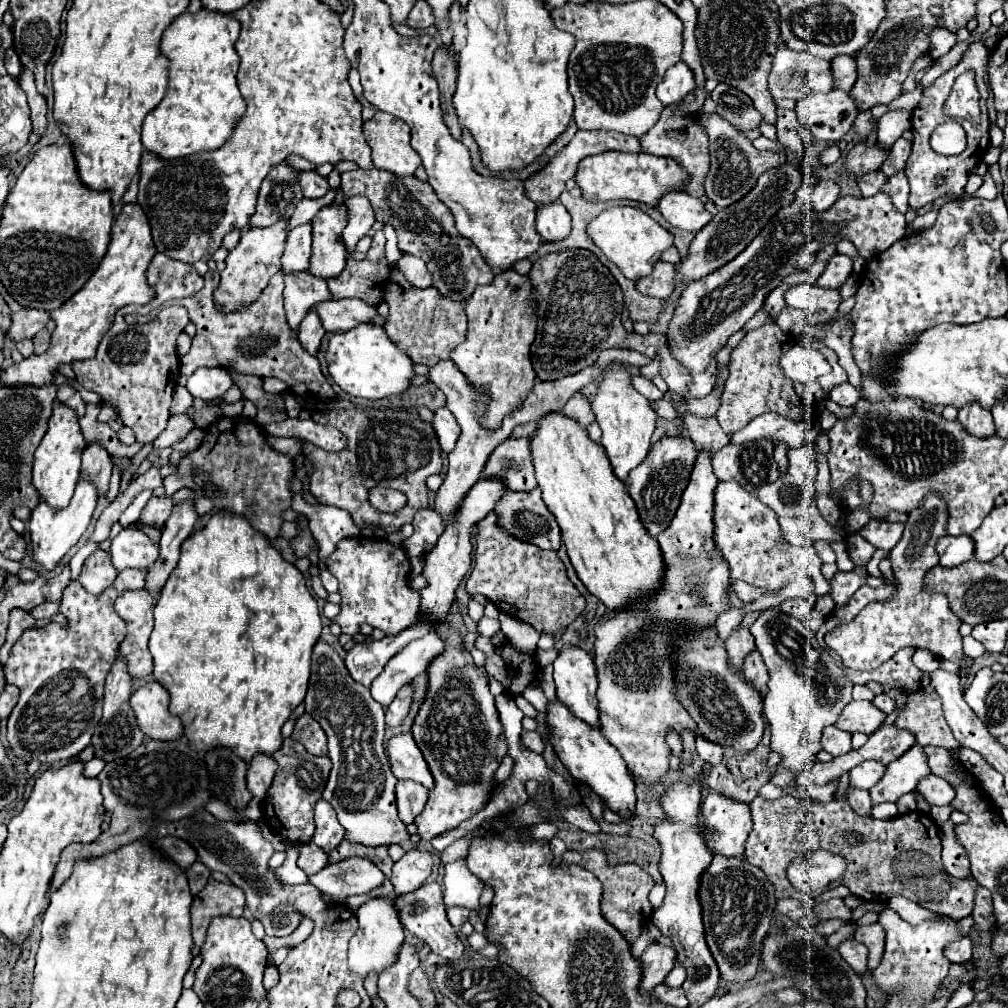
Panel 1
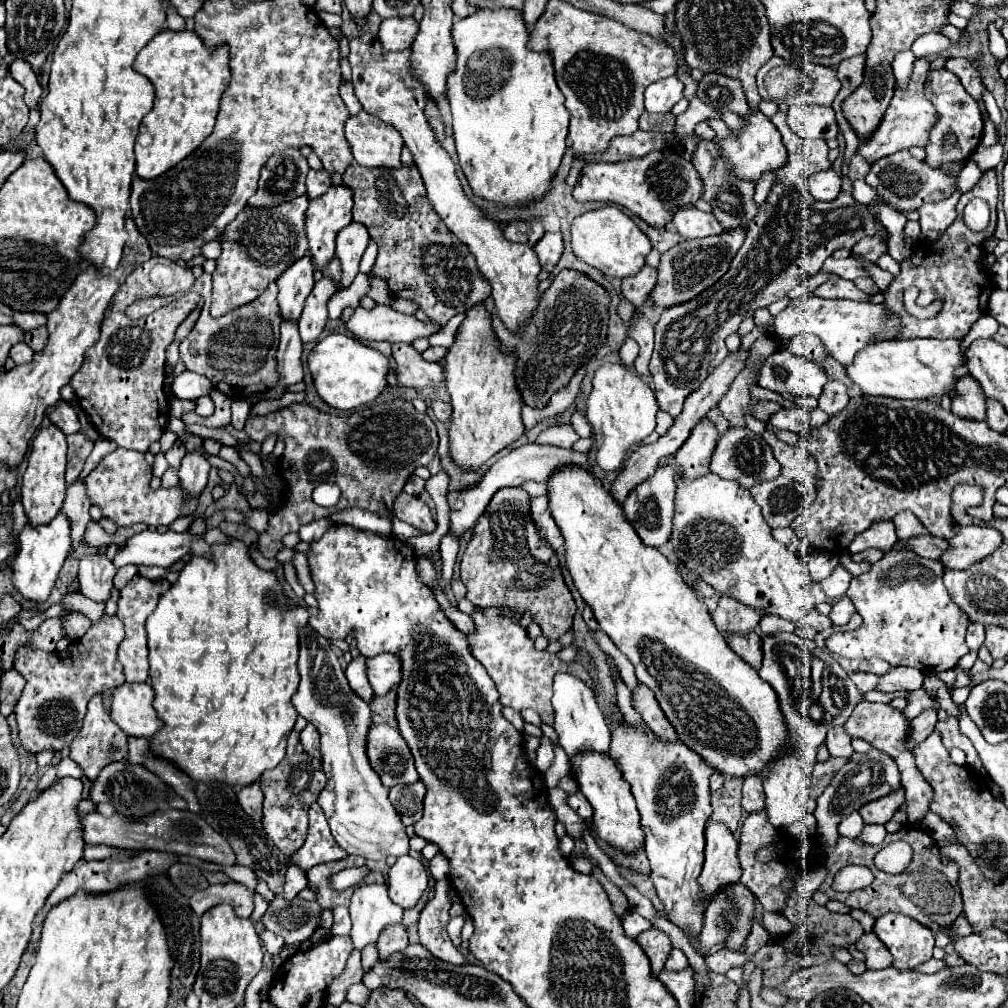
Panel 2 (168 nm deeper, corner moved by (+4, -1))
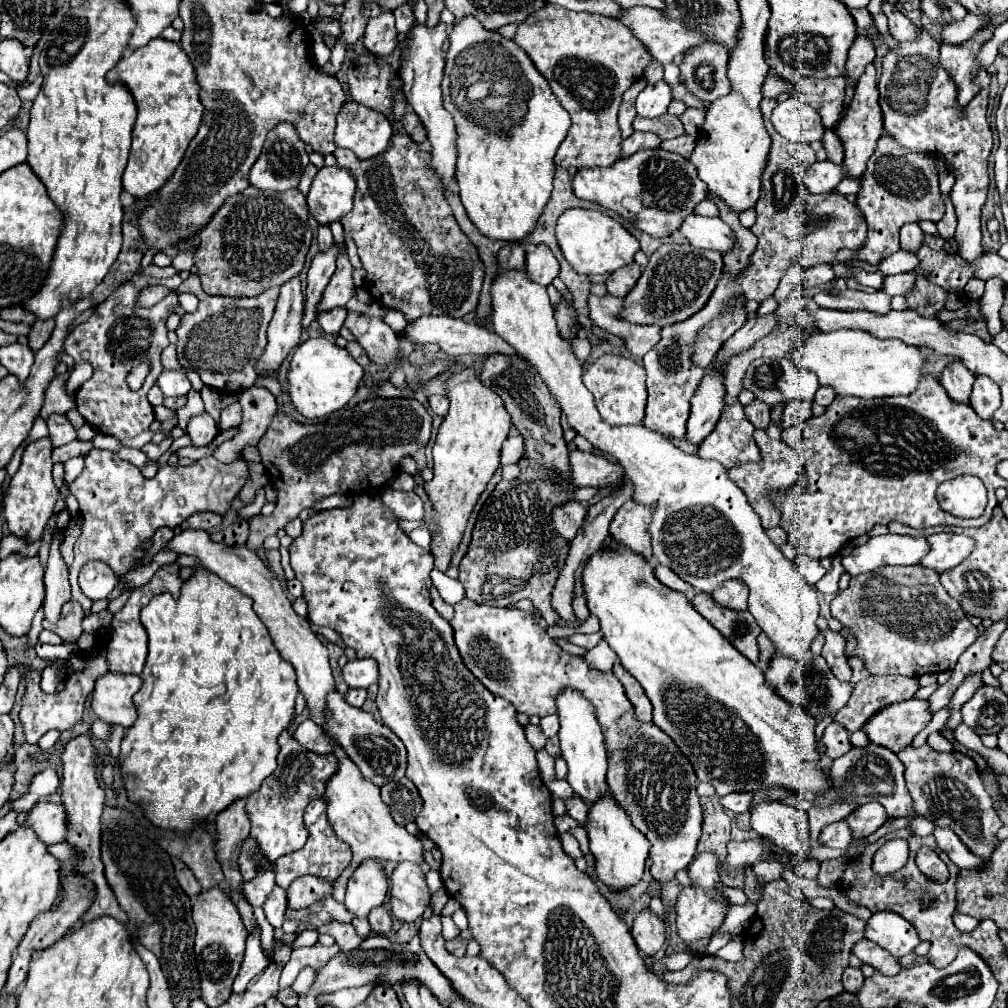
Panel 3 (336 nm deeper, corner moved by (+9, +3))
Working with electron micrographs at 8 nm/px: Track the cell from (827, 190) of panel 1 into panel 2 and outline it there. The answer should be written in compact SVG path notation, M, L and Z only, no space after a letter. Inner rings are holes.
M833 169L819 171L809 177L809 191L817 201L833 201L841 191L841 175Z

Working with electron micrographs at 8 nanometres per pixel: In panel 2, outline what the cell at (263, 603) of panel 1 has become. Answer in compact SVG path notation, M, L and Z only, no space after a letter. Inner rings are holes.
M231 539L227 545L219 545L213 547L213 561L205 559L205 557L193 557L183 571L179 573L179 579L175 585L171 585L171 589L167 593L161 595L159 605L155 607L155 611L147 617L147 635L149 635L149 679L151 679L151 687L155 691L155 699L153 699L153 707L157 711L157 717L163 721L163 727L149 739L149 755L153 757L161 757L171 761L175 767L179 767L183 773L187 773L193 781L223 781L227 785L233 787L247 787L253 785L261 779L263 771L275 769L281 759L285 757L285 745L287 745L287 737L293 731L295 719L297 719L297 711L291 703L291 697L295 695L297 687L299 687L299 673L297 673L297 655L299 655L299 647L297 647L297 633L307 627L307 619L309 613L305 607L295 607L295 611L281 611L279 607L271 607L263 601L263 595L267 591L277 591L279 589L279 581L275 577L273 571L263 571L259 569L251 557L249 557L249 547L237 539Z

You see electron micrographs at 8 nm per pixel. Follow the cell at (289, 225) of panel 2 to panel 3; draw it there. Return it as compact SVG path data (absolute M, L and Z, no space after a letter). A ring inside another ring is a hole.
M246 187L236 197L226 199L226 203L218 209L210 223L200 231L200 247L194 261L202 287L208 295L222 297L254 297L268 287L278 287L302 271L310 239L312 231L308 225L308 205L306 197L298 189L276 193Z

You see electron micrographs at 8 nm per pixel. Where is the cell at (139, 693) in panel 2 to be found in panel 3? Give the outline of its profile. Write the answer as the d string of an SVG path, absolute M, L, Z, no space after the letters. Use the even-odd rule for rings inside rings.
M106 673L96 681L92 693L94 713L108 725L132 727L136 721L136 707L132 695L140 689L142 679L138 675Z

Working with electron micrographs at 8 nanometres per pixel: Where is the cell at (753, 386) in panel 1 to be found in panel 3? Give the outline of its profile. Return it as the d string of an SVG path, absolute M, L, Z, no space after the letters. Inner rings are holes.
M756 401L756 403L746 405L744 407L744 413L746 413L748 421L756 425L756 429L766 429L768 423L770 423L770 409L762 401Z

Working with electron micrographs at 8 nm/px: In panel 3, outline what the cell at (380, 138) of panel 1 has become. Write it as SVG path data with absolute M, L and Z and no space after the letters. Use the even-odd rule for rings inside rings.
M348 101L338 113L334 143L354 151L360 159L368 159L388 149L392 131L392 123L386 119L386 115Z

